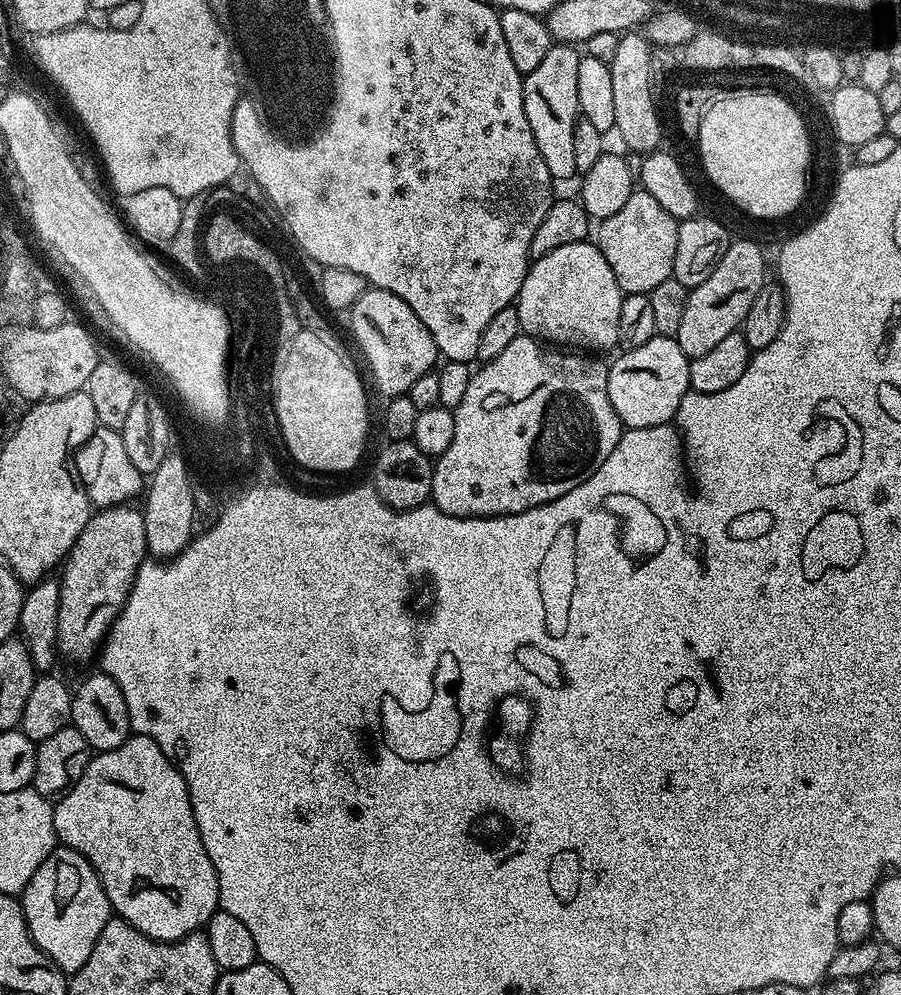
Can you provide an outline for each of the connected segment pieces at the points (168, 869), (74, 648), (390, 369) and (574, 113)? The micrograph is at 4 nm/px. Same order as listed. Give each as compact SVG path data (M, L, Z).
M129 735L122 746L114 750L96 752L89 759L82 778L62 799L55 801L52 809L54 814L54 830L56 839L63 847L73 848L78 854L82 854L94 866L102 886L106 890L106 898L110 902L113 913L119 919L125 920L134 930L146 934L151 940L160 940L163 944L170 944L173 940L181 940L183 936L189 936L192 932L201 931L207 925L210 917L220 908L220 895L218 894L218 874L214 870L214 862L210 862L210 854L206 854L206 846L202 846L202 838L198 834L198 822L194 818L194 810L190 802L190 794L186 782L182 778L179 767L148 736Z
M131 503L119 504L113 508L102 508L93 511L86 522L86 530L78 534L78 542L63 561L64 573L58 576L60 581L60 605L58 606L58 634L56 650L61 657L68 660L88 660L99 653L112 624L120 617L132 584L136 580L136 571L146 559L148 543L146 542L146 526L144 514L139 507Z
M369 287L354 302L350 309L352 316L352 336L358 347L364 351L368 359L368 368L376 379L376 384L385 392L385 397L403 396L411 390L414 382L422 378L422 374L433 371L438 364L436 343L422 326L422 318L398 298L398 294L390 294L381 288Z
M556 42L550 50L546 50L546 58L542 58L541 64L523 77L526 122L530 122L534 142L538 142L538 154L542 154L542 162L546 162L546 170L550 170L556 182L577 175L573 139L575 124L581 118L578 106L580 58L581 53L573 45Z

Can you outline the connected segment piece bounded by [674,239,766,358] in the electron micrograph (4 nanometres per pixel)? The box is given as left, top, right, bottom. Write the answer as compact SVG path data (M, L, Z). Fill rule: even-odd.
M733 239L726 254L722 254L722 262L714 266L714 274L710 274L702 286L688 293L686 311L674 338L680 349L690 358L714 350L726 334L737 331L743 325L746 314L750 314L750 306L754 306L754 298L758 298L765 283L763 250L752 240Z

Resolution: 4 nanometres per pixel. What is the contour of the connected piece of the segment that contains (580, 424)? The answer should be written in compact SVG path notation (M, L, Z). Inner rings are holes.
M521 334L498 354L498 358L481 363L472 374L470 387L466 390L462 402L455 408L456 421L454 422L454 442L435 461L432 470L432 499L438 510L442 510L451 516L513 516L519 512L525 512L531 508L542 506L551 500L562 498L574 486L586 482L606 458L618 446L622 435L622 425L618 414L614 414L614 406L610 406L610 394L608 393L608 364L605 361L595 360L592 354L577 354L572 350L553 350L545 346L541 341Z

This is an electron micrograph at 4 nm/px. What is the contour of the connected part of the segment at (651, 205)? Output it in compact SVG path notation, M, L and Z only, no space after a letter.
M634 190L630 198L610 218L599 221L594 228L594 243L602 258L610 262L621 292L650 293L654 286L672 279L674 246L678 246L678 222L650 193Z

